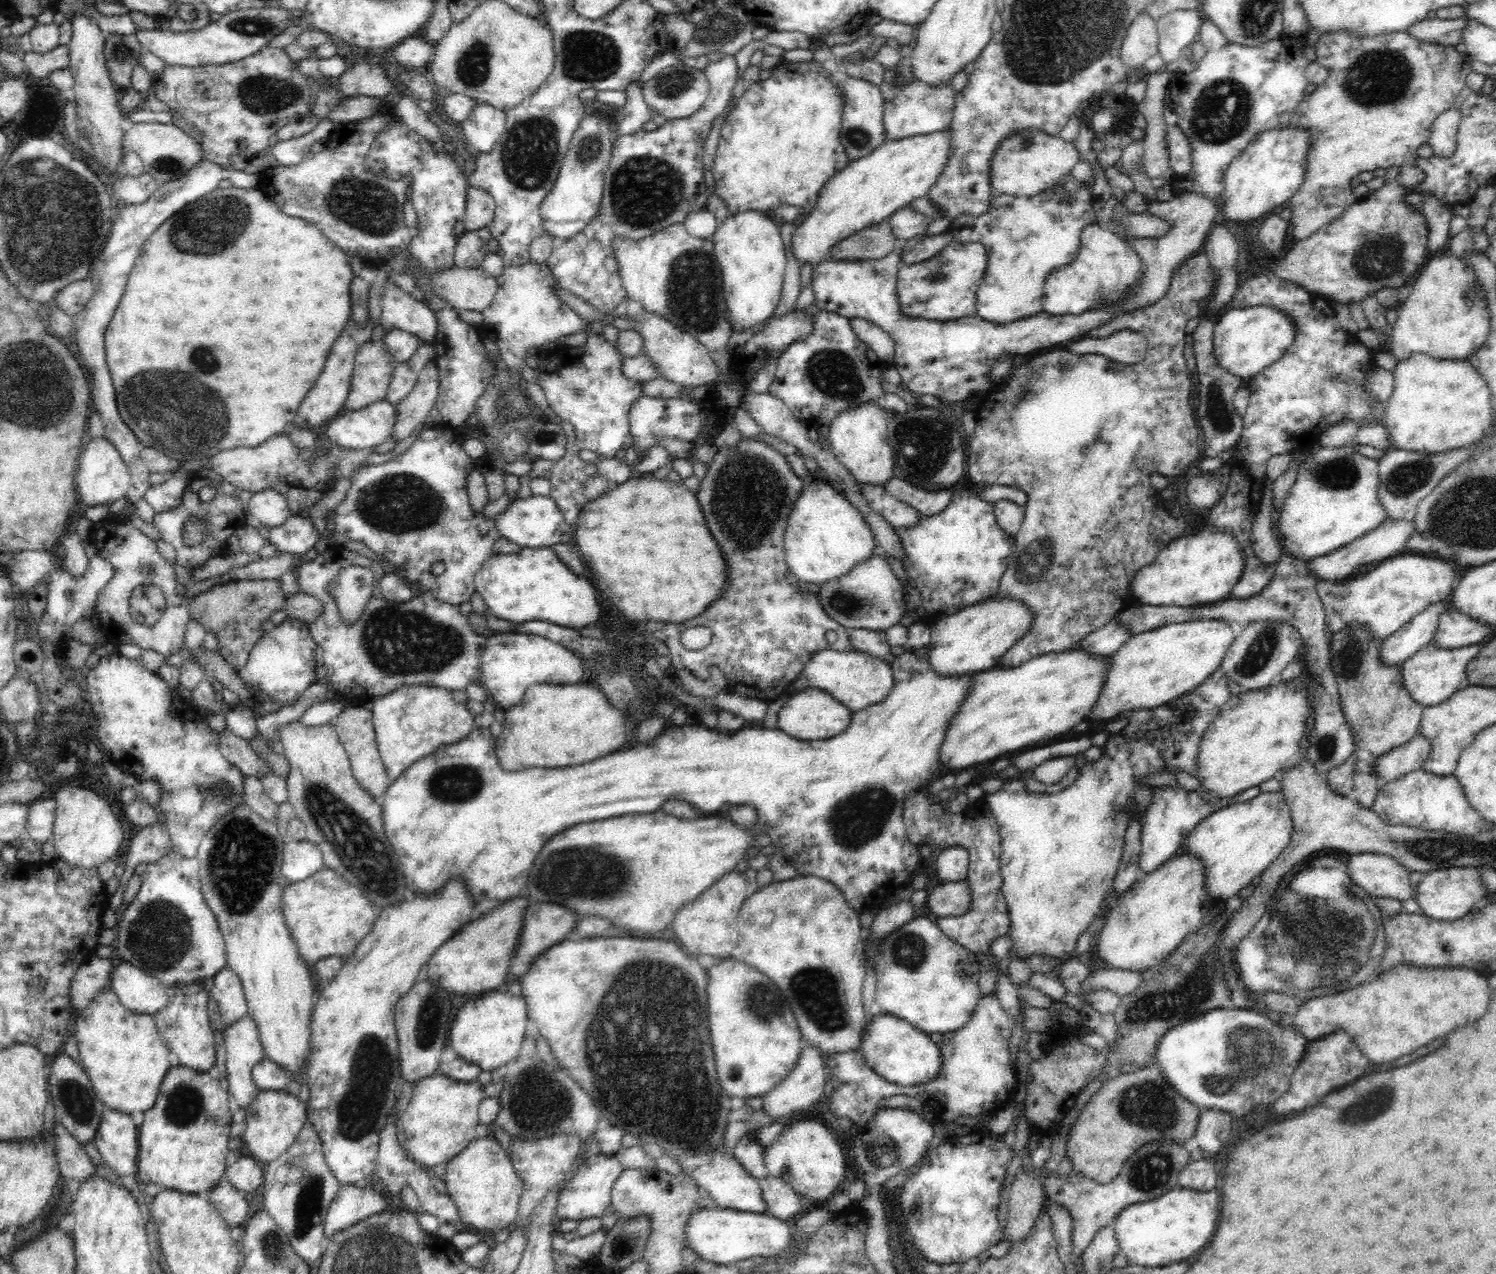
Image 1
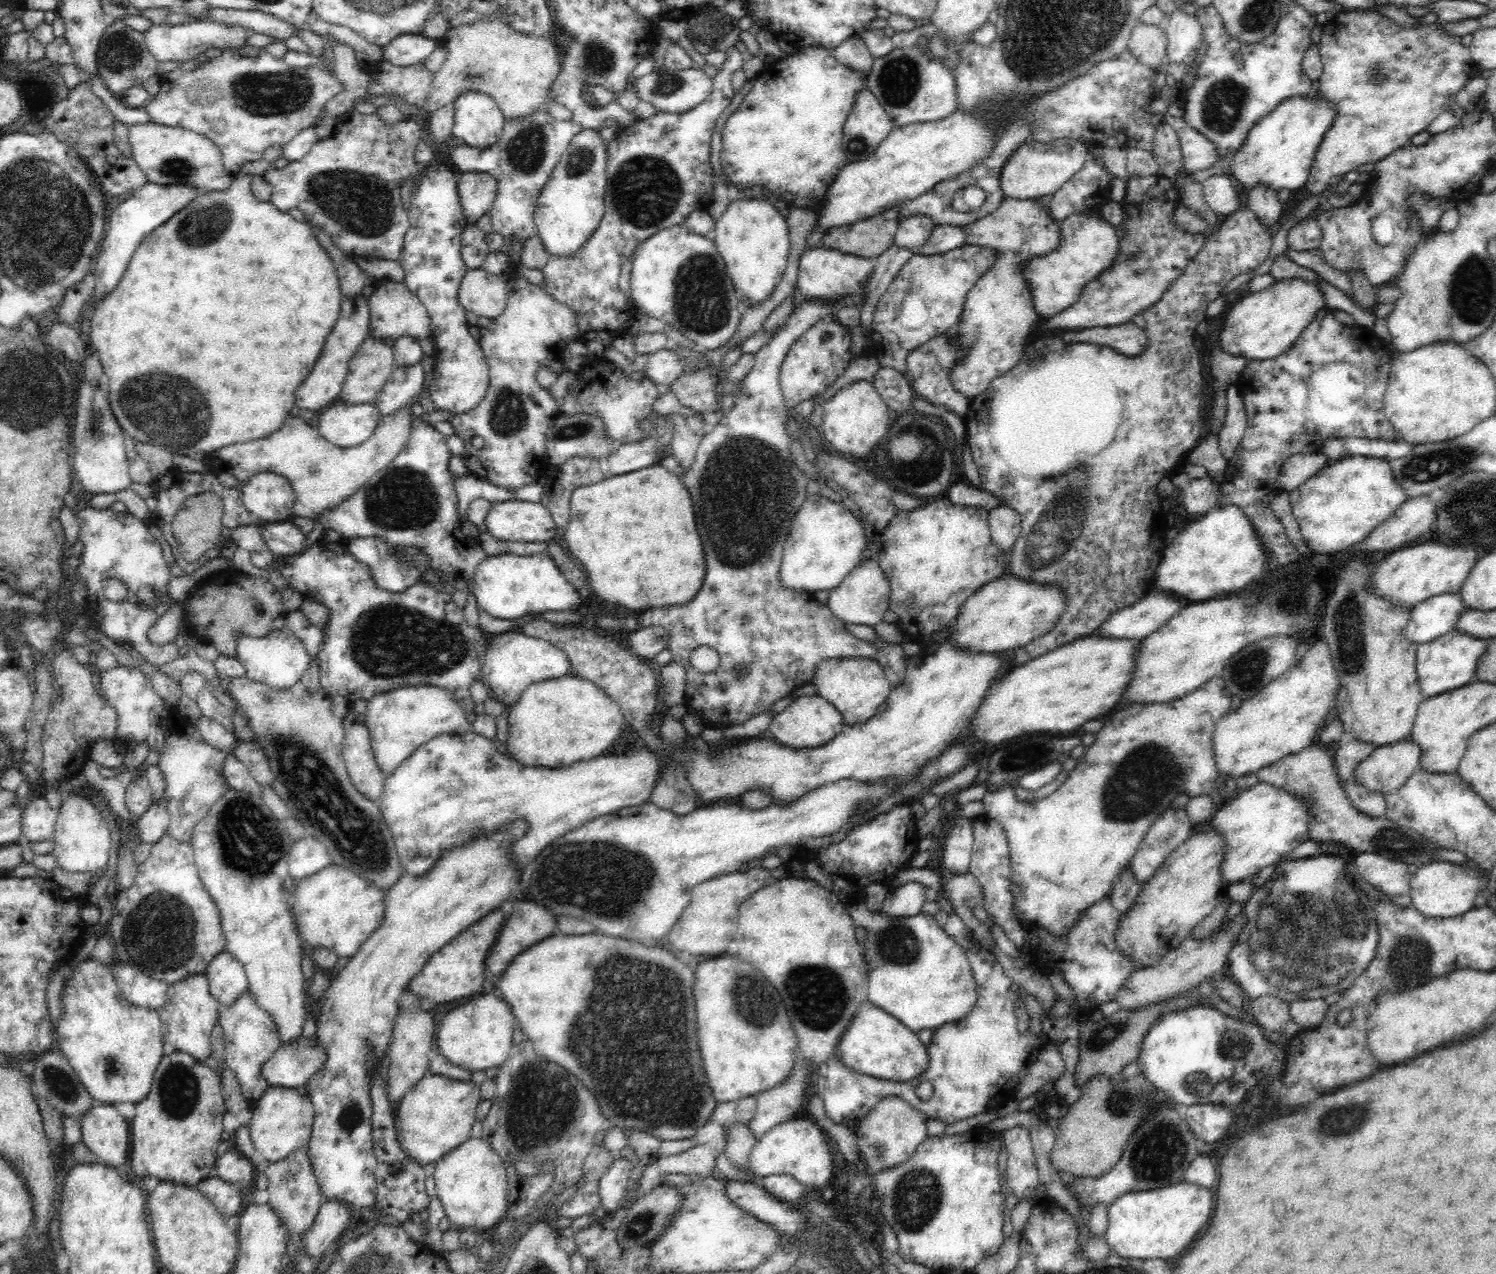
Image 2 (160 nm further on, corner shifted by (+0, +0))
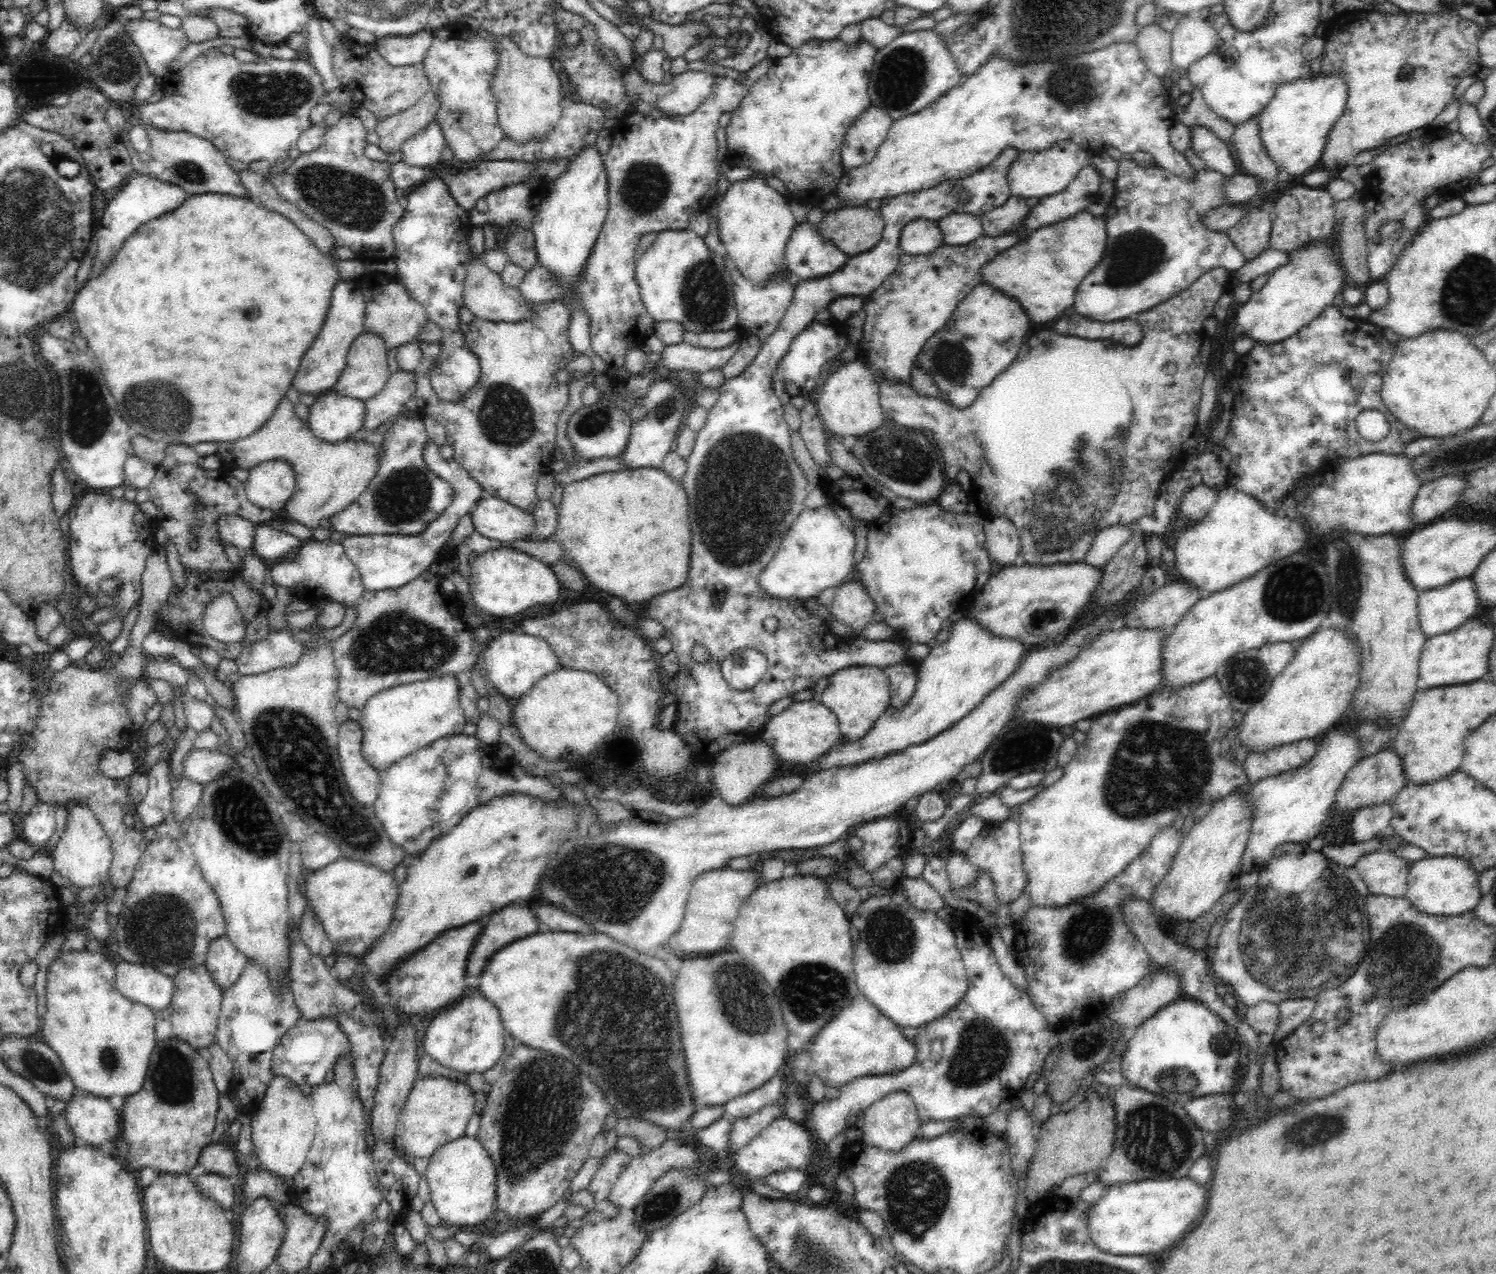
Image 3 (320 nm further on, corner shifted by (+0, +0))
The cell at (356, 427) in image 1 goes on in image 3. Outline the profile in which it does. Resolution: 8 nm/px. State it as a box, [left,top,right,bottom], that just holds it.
[307,390,364,442]

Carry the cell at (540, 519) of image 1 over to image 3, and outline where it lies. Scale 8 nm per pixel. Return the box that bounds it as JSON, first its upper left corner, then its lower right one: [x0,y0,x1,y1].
[470,495,535,545]

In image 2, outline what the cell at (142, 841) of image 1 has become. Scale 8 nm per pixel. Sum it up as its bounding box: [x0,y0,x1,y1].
[135,797,169,844]

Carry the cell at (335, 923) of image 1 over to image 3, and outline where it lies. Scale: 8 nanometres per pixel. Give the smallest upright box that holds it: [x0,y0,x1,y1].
[304,856,399,958]

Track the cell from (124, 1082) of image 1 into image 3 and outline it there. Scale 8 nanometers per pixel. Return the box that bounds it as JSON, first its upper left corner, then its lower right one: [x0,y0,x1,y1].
[39,949,156,1097]

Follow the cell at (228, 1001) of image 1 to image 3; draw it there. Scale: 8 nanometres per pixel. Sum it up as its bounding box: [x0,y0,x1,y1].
[205,934,247,992]

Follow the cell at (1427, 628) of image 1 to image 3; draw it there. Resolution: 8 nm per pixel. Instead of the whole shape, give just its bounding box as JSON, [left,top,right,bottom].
[1418,577,1480,638]

